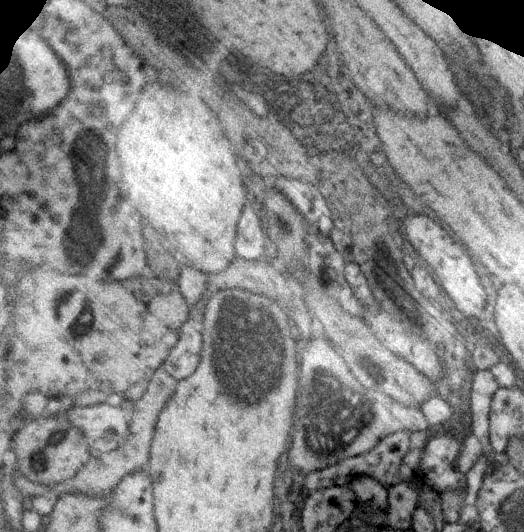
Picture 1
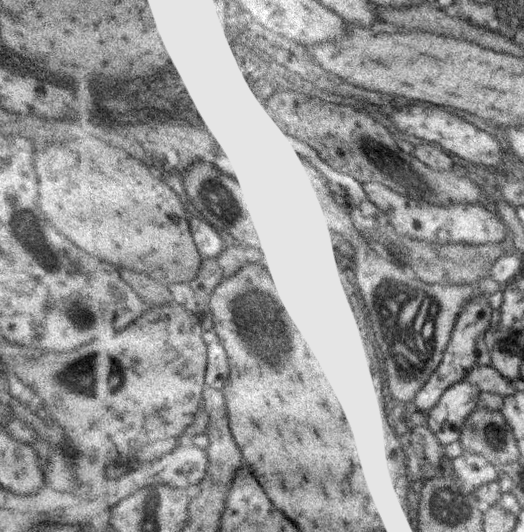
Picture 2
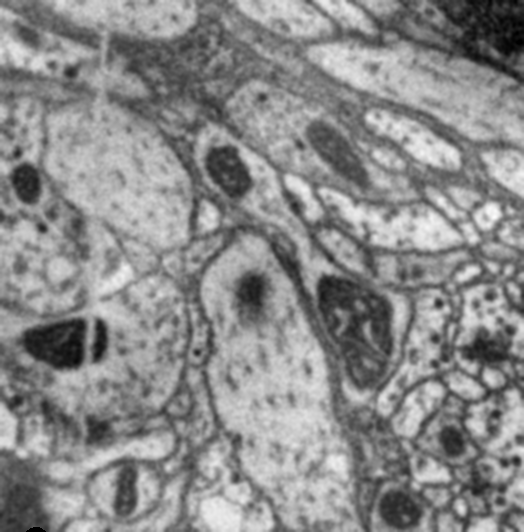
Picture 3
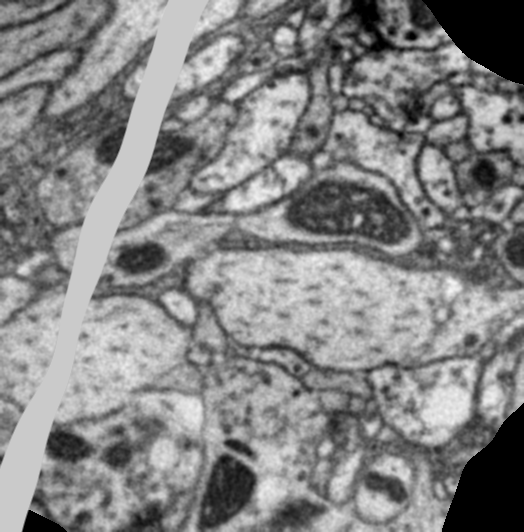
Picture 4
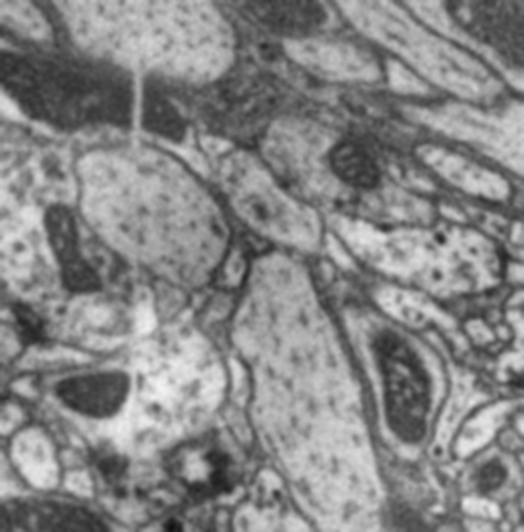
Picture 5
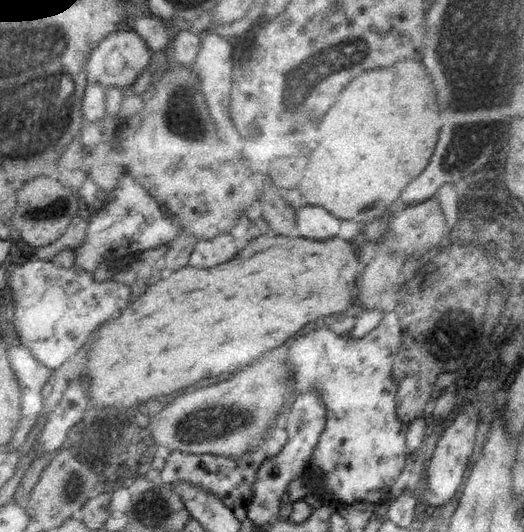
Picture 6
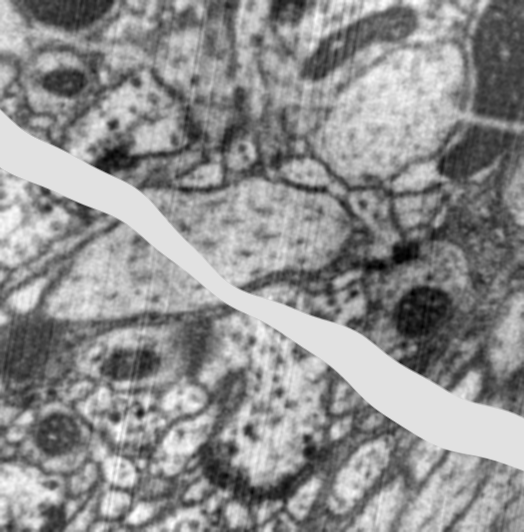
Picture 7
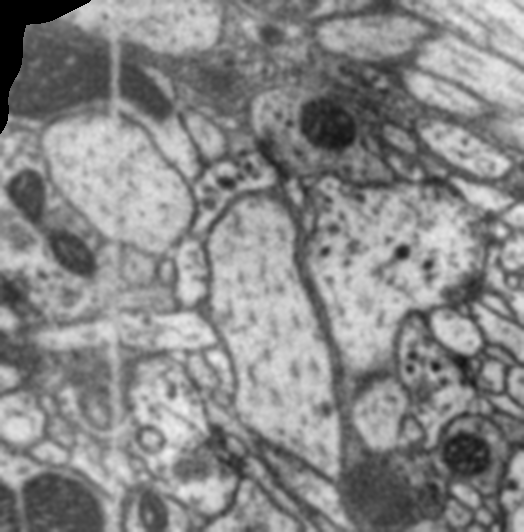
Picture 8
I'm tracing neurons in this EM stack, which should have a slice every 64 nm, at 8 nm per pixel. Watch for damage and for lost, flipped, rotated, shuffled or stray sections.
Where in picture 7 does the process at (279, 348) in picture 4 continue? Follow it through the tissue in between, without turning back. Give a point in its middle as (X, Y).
(208, 177)

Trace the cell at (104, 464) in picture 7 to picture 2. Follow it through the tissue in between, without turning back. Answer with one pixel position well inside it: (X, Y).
(447, 419)

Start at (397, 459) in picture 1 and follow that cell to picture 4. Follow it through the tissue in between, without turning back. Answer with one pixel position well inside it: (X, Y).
(393, 155)

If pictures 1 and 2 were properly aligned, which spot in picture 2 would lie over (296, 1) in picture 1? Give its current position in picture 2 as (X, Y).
(121, 7)

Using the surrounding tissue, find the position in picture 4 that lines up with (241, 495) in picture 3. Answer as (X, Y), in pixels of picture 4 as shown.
(436, 380)

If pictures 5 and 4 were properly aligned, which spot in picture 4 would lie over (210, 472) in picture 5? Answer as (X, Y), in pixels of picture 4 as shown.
(345, 426)

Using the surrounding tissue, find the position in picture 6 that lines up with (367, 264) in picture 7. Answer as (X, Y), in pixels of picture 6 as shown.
(392, 295)

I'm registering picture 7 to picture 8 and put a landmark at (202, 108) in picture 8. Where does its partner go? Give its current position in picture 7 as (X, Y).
(452, 206)

